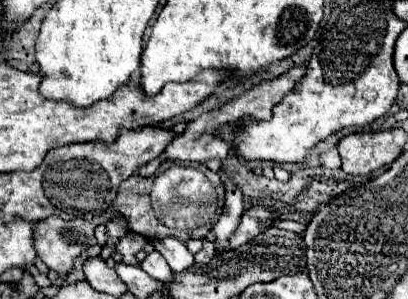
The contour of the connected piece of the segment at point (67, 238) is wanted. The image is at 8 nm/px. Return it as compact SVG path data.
M99 217L91 221L41 219L35 223L35 251L49 269L67 275L73 269L73 259L97 243L93 229L99 223L103 223Z

